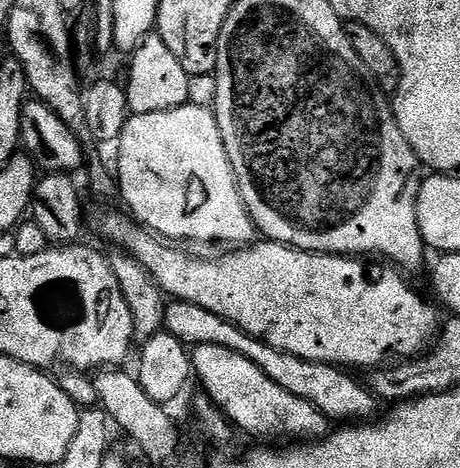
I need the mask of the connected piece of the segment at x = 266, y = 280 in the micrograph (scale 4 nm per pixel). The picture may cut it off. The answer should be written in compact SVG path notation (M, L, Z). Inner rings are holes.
M111 213L106 217L106 235L153 276L162 294L178 301L195 303L279 351L287 351L291 355L321 361L327 365L354 365L357 369L373 371L398 359L416 359L422 356L438 336L438 306L432 300L424 301L413 290L412 283L405 278L408 276L400 268L368 269L361 262L364 260L353 255L308 253L268 239L234 248L230 252L233 254L222 261L200 261L199 258L184 253L181 250L184 248L166 243L138 224L132 216L121 213Z

